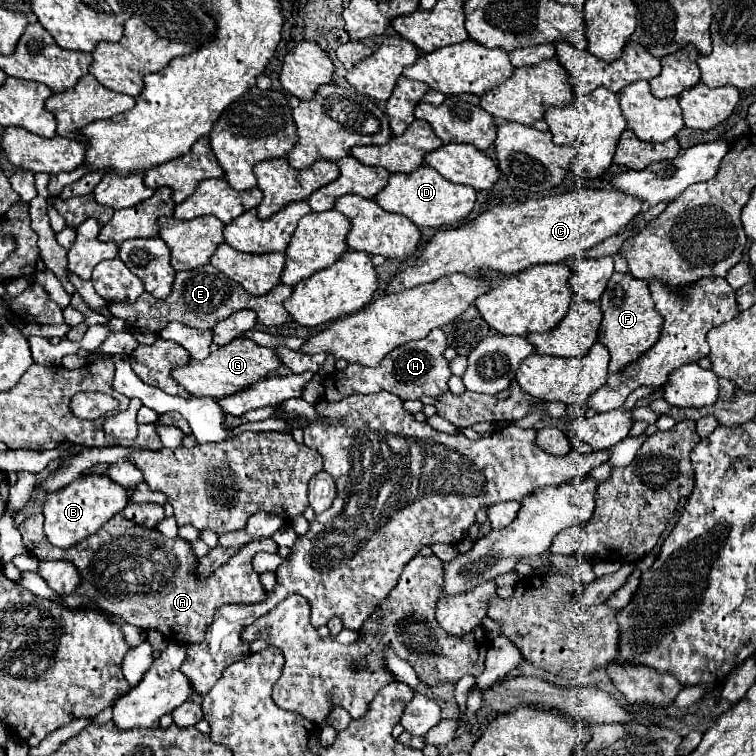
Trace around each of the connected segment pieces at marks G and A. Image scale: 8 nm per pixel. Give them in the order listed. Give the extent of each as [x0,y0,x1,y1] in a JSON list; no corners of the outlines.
[[172,337,282,397],[18,513,278,645]]

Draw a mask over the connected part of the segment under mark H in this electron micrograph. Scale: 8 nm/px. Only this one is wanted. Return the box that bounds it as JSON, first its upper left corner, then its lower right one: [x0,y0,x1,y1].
[324,329,450,401]

